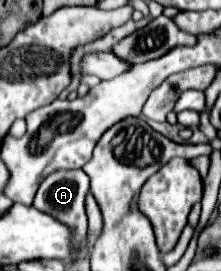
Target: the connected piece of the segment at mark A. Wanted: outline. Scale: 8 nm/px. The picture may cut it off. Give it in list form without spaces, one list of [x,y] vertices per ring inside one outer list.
[[[54,170],[40,184],[34,208],[52,214],[64,224],[72,224],[74,232],[86,232],[86,194],[90,180],[84,170]]]

